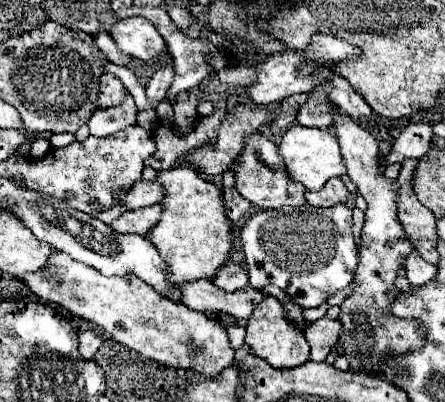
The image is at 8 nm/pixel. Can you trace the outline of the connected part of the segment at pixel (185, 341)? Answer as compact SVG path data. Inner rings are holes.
M53 252L45 264L45 274L25 274L23 282L37 298L55 302L67 308L73 316L95 322L119 344L125 344L145 358L157 360L165 366L193 368L207 378L217 378L223 368L233 364L235 350L229 346L225 328L219 322L185 308L181 302L163 298L139 278L107 278L99 270L75 262L63 252ZM191 338L193 350L199 352L189 352Z

